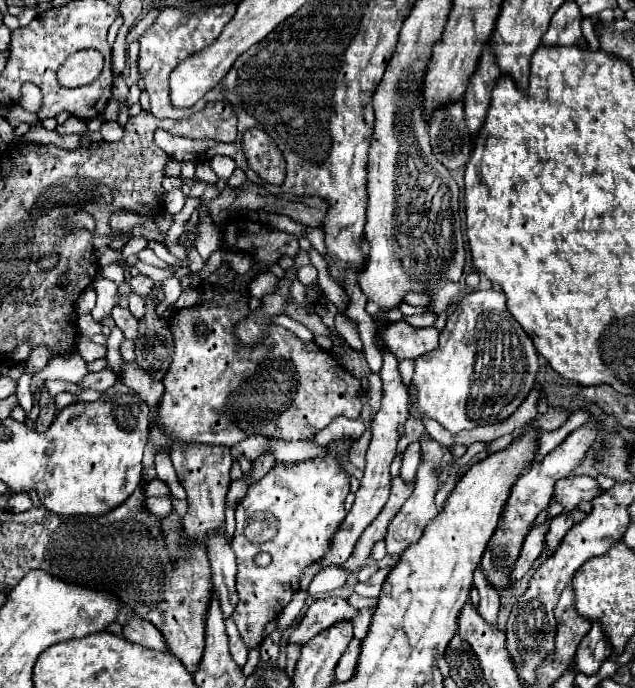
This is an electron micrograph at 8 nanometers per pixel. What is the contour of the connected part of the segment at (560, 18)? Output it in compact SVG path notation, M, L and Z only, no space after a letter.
M563 3L553 15L547 33L543 35L543 47L565 47L575 45L581 37L581 15L575 3Z

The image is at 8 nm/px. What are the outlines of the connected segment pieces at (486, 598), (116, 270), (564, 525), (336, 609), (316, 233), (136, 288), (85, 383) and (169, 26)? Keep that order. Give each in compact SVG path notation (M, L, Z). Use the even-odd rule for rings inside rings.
M479 565L479 569L477 569L477 573L475 573L475 587L477 587L477 591L479 591L479 597L481 597L481 601L479 601L479 613L483 615L483 619L487 621L487 623L491 623L491 625L497 625L497 613L499 613L499 589L497 587L493 587L487 579L485 579L485 575L483 575L483 571L481 571L481 565Z
M111 263L111 265L105 265L105 267L101 267L101 269L103 269L103 277L107 277L107 279L115 281L117 285L121 285L121 283L125 281L125 275L123 275L123 269L121 269L119 265Z
M579 509L561 513L561 515L553 517L553 519L549 519L549 523L547 523L549 529L547 529L547 533L545 533L545 545L547 545L547 549L555 551L555 549L559 547L561 539L565 537L565 533L567 533L575 523L579 523L581 519L585 519L585 513L579 511Z
M341 597L317 599L305 613L303 621L293 629L289 641L291 643L307 643L319 631L325 631L341 621L353 621L359 615L359 609L351 607Z
M307 229L307 235L305 235L309 241L311 241L311 245L327 259L327 247L325 247L325 235L323 235L323 231L321 229Z
M139 272L131 276L131 279L129 279L129 285L131 285L131 291L137 293L137 295L141 295L141 297L149 295L151 289L153 289L153 281L151 281L149 277L141 275Z
M105 367L105 369L99 371L99 373L89 373L79 385L85 387L85 389L107 391L107 389L111 389L115 383L117 383L117 375L115 375L109 367Z
M217 5L207 11L199 13L183 13L179 9L161 9L153 25L139 37L139 73L145 83L145 91L151 99L151 113L157 119L169 119L171 103L169 103L169 76L173 69L193 53L200 51L207 45L211 45L219 31L231 21L231 15L235 15L235 5Z

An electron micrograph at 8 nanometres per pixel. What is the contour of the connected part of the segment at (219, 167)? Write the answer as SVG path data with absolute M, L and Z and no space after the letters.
M215 155L209 160L209 165L213 171L221 171L221 179L217 181L217 187L223 189L236 168L235 162L228 156Z

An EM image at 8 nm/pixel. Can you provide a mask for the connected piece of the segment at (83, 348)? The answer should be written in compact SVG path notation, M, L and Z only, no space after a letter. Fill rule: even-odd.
M83 339L79 345L77 345L77 349L79 349L79 353L81 353L81 357L83 357L83 361L85 363L93 363L93 361L97 361L99 357L103 357L105 353L103 353L103 347L101 345L97 345L97 343L93 343L91 339Z

